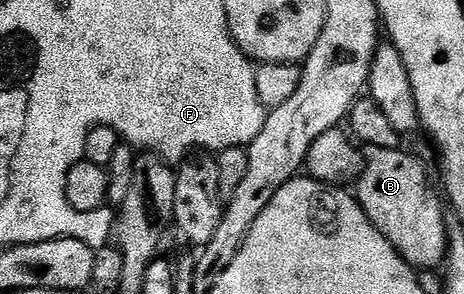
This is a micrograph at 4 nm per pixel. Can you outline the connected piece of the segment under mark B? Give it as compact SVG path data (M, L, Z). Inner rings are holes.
M365 147L362 152L362 168L364 173L360 181L354 187L354 195L360 204L360 209L366 214L366 218L376 227L378 234L394 246L394 250L411 264L413 269L439 269L445 263L448 255L448 235L444 225L445 209L440 209L432 188L428 185L428 176L416 165L416 160L406 153L400 152L399 147L395 148L370 148Z

